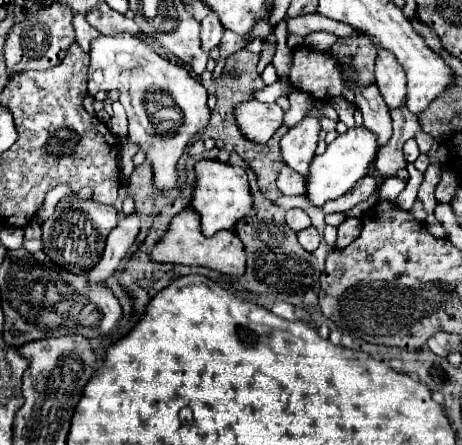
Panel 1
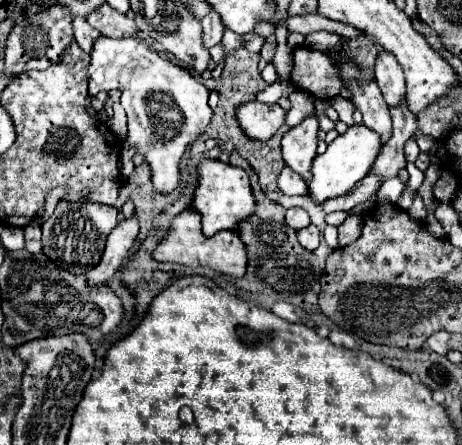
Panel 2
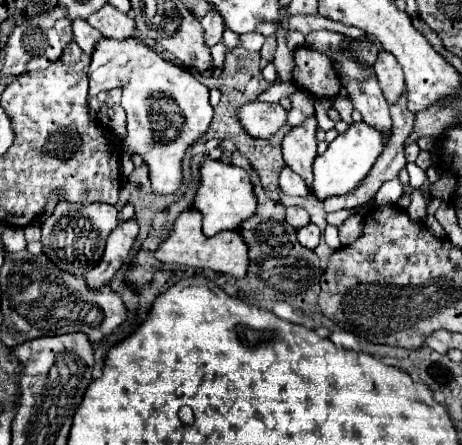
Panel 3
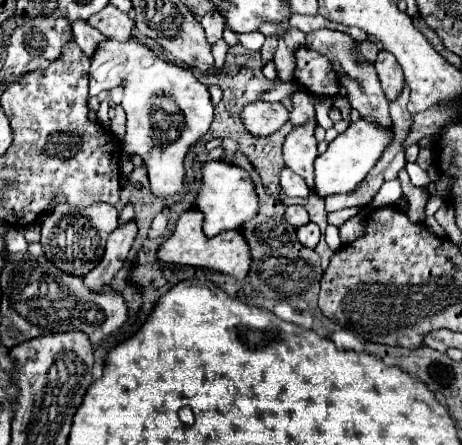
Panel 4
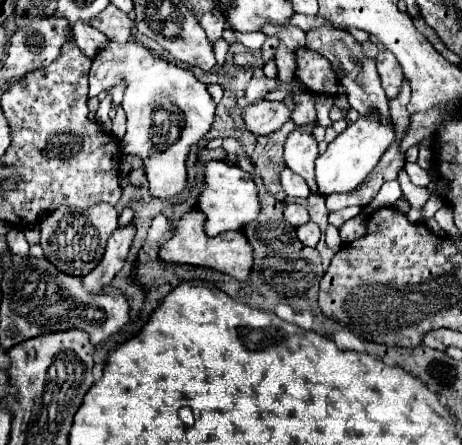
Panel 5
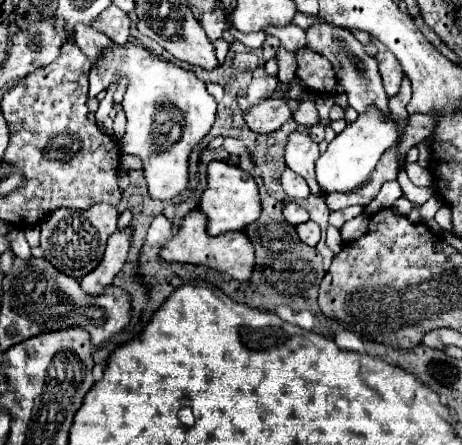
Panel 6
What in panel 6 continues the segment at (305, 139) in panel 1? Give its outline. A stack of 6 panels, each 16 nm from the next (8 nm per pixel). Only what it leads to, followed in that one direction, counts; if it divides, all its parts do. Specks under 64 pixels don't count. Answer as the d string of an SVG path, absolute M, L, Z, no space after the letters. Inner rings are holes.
M300 126L298 132L292 132L292 136L288 136L284 148L286 166L298 172L308 182L314 196L322 196L314 176L314 162L318 160L318 156L320 156L318 144L310 138L310 126Z

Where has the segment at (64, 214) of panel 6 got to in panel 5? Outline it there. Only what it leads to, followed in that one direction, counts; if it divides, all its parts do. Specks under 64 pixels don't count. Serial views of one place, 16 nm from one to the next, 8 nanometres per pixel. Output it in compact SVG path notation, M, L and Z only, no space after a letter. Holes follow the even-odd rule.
M98 203L90 208L56 208L44 222L42 222L42 250L44 256L62 272L70 276L86 276L104 256L104 244L108 236L118 228L118 212L108 203Z

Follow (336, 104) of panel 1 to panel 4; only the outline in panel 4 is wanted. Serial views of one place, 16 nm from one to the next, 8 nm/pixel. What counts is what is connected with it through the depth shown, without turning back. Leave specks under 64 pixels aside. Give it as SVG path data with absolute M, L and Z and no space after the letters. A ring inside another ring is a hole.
M337 95L334 97L334 103L333 106L338 108L342 114L342 118L350 123L351 119L349 117L349 113L352 109L352 106L350 105L348 98L346 96Z

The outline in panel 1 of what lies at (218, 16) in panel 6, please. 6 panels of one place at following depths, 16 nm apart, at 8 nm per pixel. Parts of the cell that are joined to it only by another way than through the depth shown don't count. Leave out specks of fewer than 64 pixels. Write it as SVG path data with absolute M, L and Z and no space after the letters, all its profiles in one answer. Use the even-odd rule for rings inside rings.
M210 12L210 14L202 20L202 32L200 32L202 48L204 48L206 52L210 52L210 50L220 42L222 32L224 32L224 28L222 28L220 20L216 20L216 14Z

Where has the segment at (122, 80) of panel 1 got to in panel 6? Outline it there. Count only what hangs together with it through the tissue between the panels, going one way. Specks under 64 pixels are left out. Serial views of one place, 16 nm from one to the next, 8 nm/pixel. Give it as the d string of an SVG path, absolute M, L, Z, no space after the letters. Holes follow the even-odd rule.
M112 42L112 48L92 64L88 96L98 96L98 92L110 88L112 82L118 82L118 78L128 80L122 102L128 118L122 152L142 158L144 178L152 198L172 200L188 186L188 156L212 128L216 102L206 92L206 84L200 82L192 70L160 60L142 44L134 42Z

